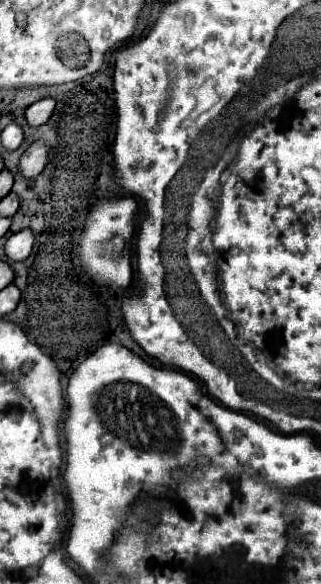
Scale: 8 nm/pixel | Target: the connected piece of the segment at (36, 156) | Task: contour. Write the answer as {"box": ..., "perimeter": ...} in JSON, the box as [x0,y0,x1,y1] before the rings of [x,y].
{"box":[18,143,48,179],"perimeter":[[[32,143],[20,157],[18,171],[26,179],[34,179],[46,165],[48,159],[48,147],[44,143]]]}

